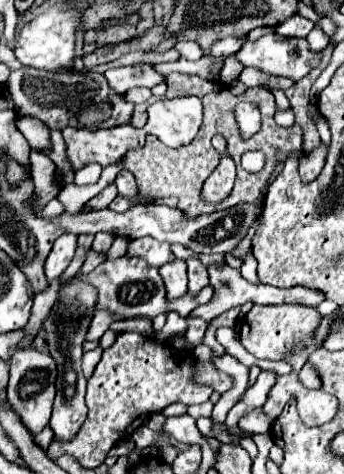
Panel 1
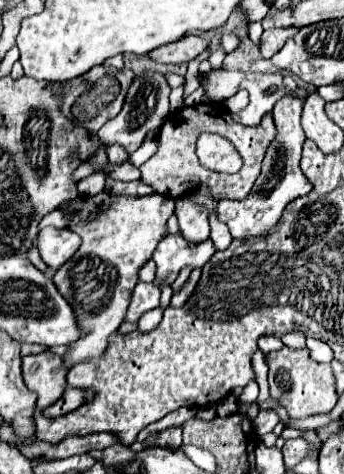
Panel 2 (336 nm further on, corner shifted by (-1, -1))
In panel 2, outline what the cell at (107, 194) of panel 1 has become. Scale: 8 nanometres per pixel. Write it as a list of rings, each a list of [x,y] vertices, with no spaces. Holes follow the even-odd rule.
[[[109,146],[107,148],[107,156],[109,156],[111,164],[123,164],[129,158],[129,154],[121,146]]]

